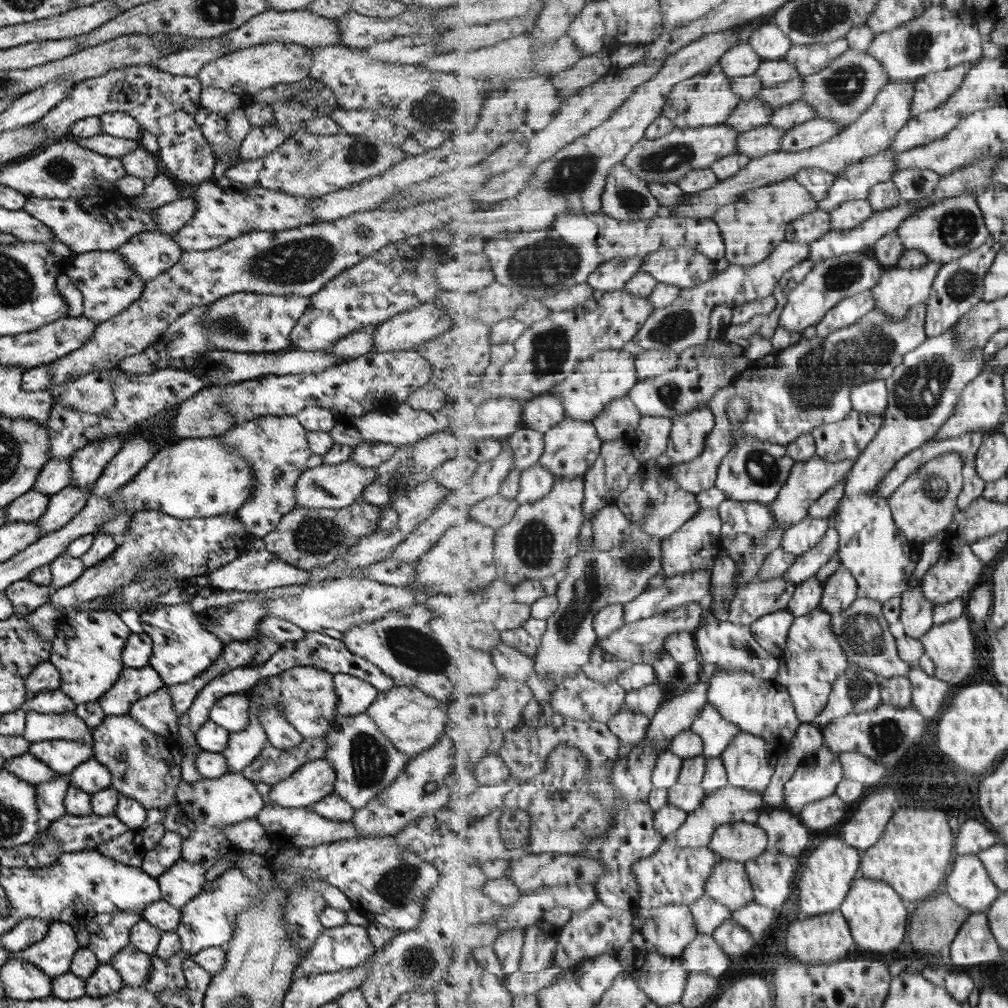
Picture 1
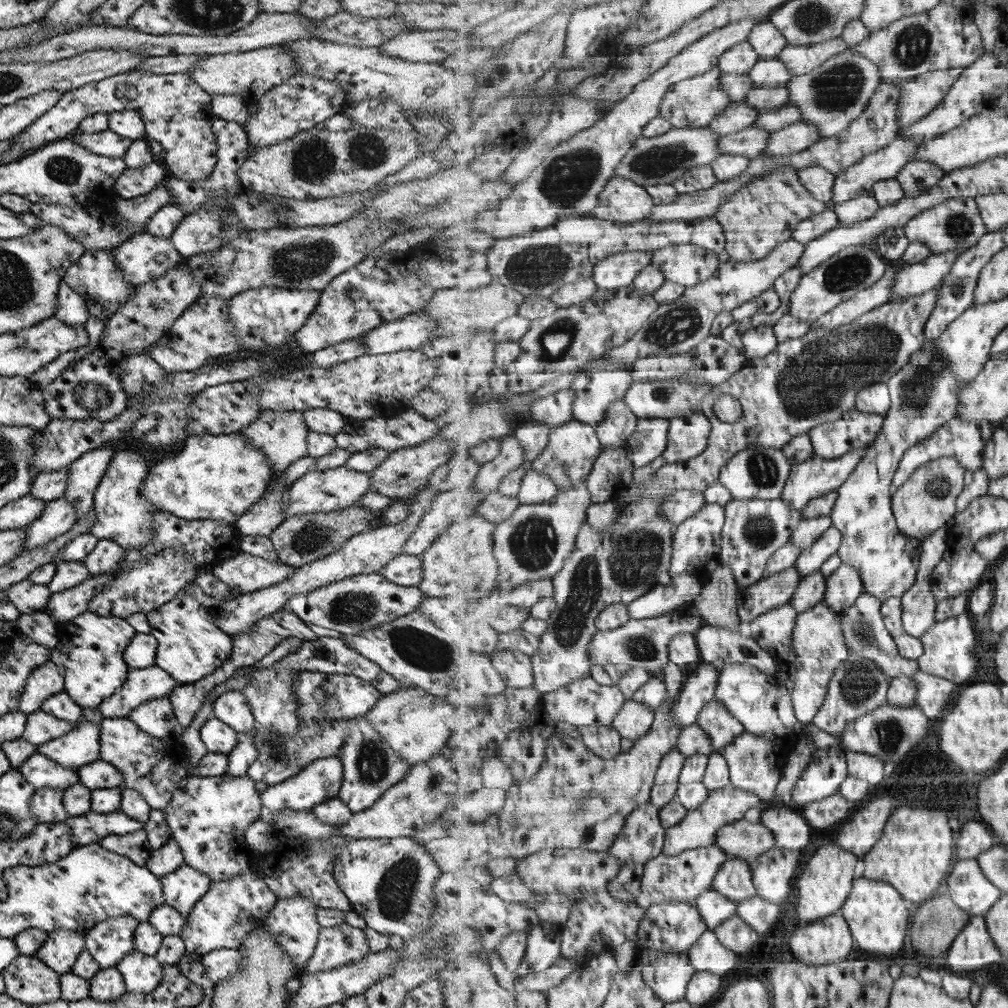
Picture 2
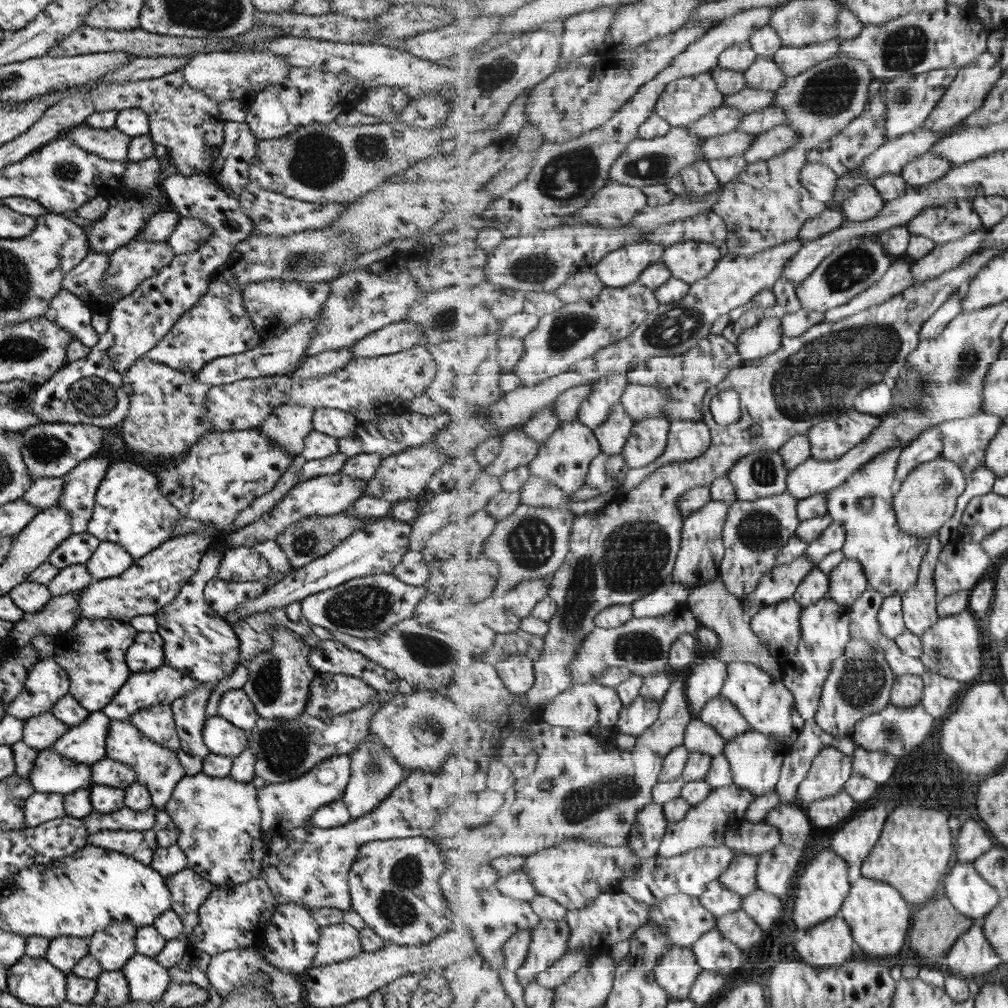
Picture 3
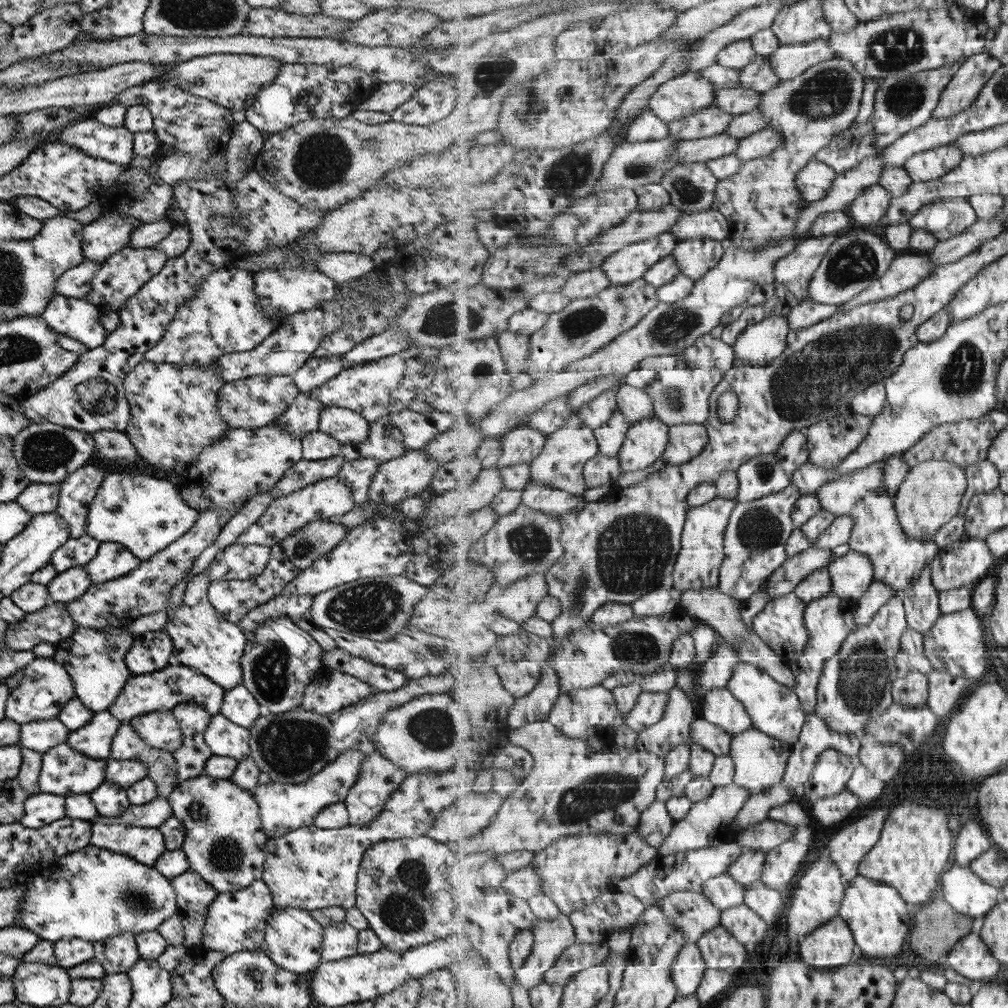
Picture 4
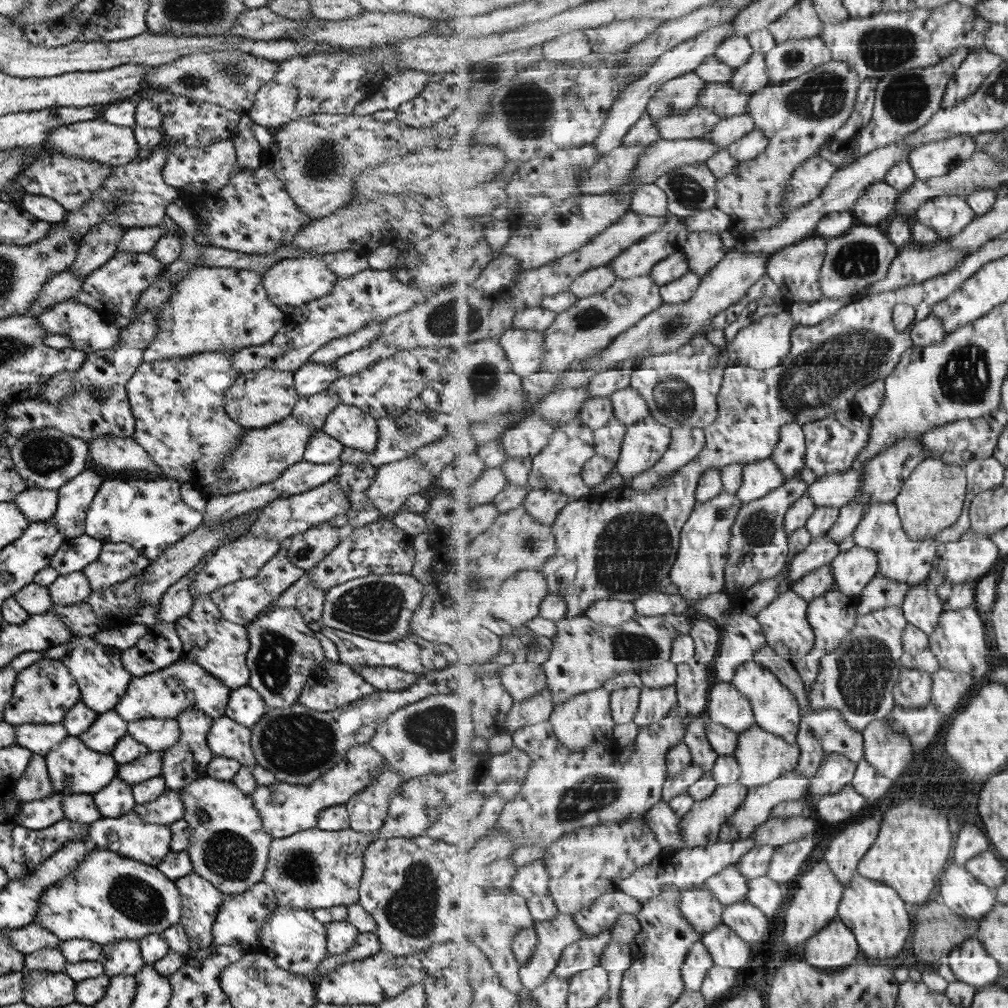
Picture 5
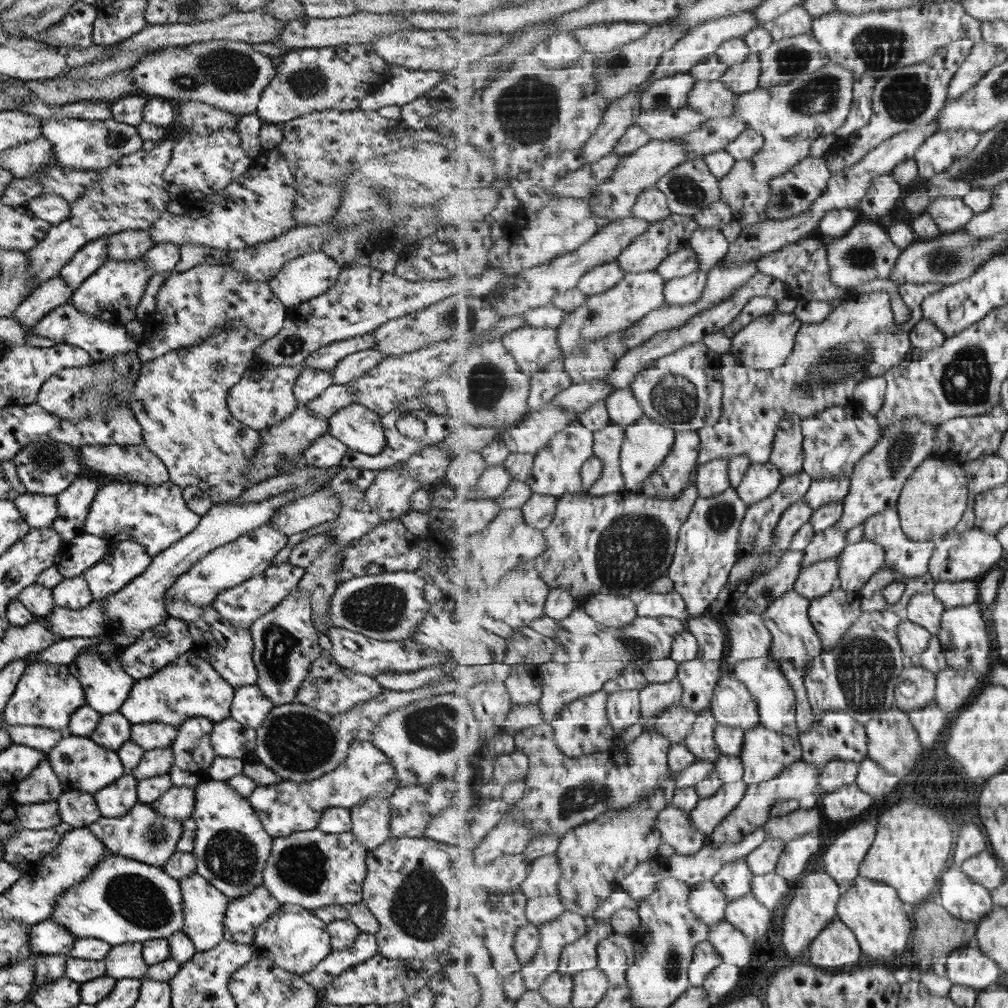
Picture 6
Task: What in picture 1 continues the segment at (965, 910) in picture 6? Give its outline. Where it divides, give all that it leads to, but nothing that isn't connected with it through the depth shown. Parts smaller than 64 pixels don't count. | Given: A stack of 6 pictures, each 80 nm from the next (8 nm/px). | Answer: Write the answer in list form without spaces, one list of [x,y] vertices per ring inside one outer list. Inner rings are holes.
[[[976,854],[958,855],[946,880],[946,892],[957,904],[972,913],[987,913],[1001,889],[991,878],[985,863]]]

